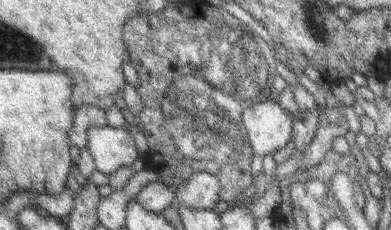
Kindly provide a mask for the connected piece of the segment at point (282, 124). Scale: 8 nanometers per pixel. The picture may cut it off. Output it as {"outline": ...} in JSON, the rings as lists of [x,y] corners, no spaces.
{"outline":[[[267,99],[245,107],[240,121],[252,155],[273,155],[287,145],[292,135],[291,115],[275,100]]]}

